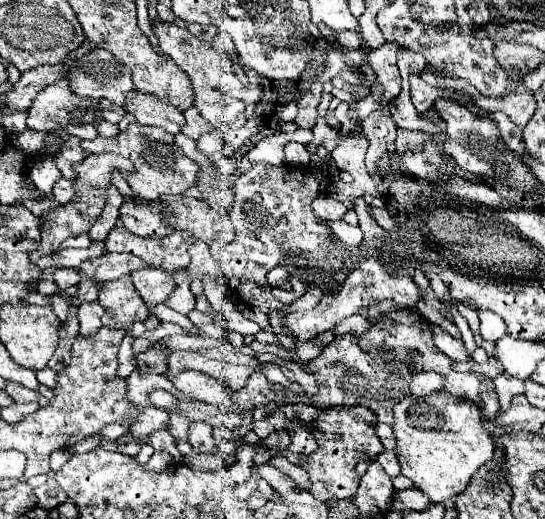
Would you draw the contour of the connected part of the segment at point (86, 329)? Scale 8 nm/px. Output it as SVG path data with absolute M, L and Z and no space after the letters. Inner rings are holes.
M91 302L91 304L85 304L83 310L79 310L79 322L81 322L81 328L79 328L79 334L81 336L91 336L95 334L95 330L99 330L103 324L101 324L101 318L103 318L105 310L103 306L99 306L97 302Z

